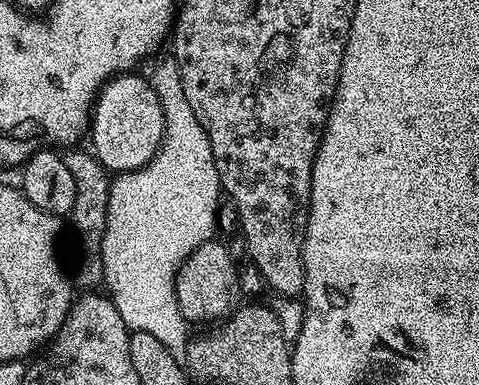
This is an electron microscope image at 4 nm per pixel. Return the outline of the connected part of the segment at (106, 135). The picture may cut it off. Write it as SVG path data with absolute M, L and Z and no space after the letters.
M124 72L102 87L91 112L89 142L94 156L113 173L134 171L153 159L165 135L165 114L152 82Z

